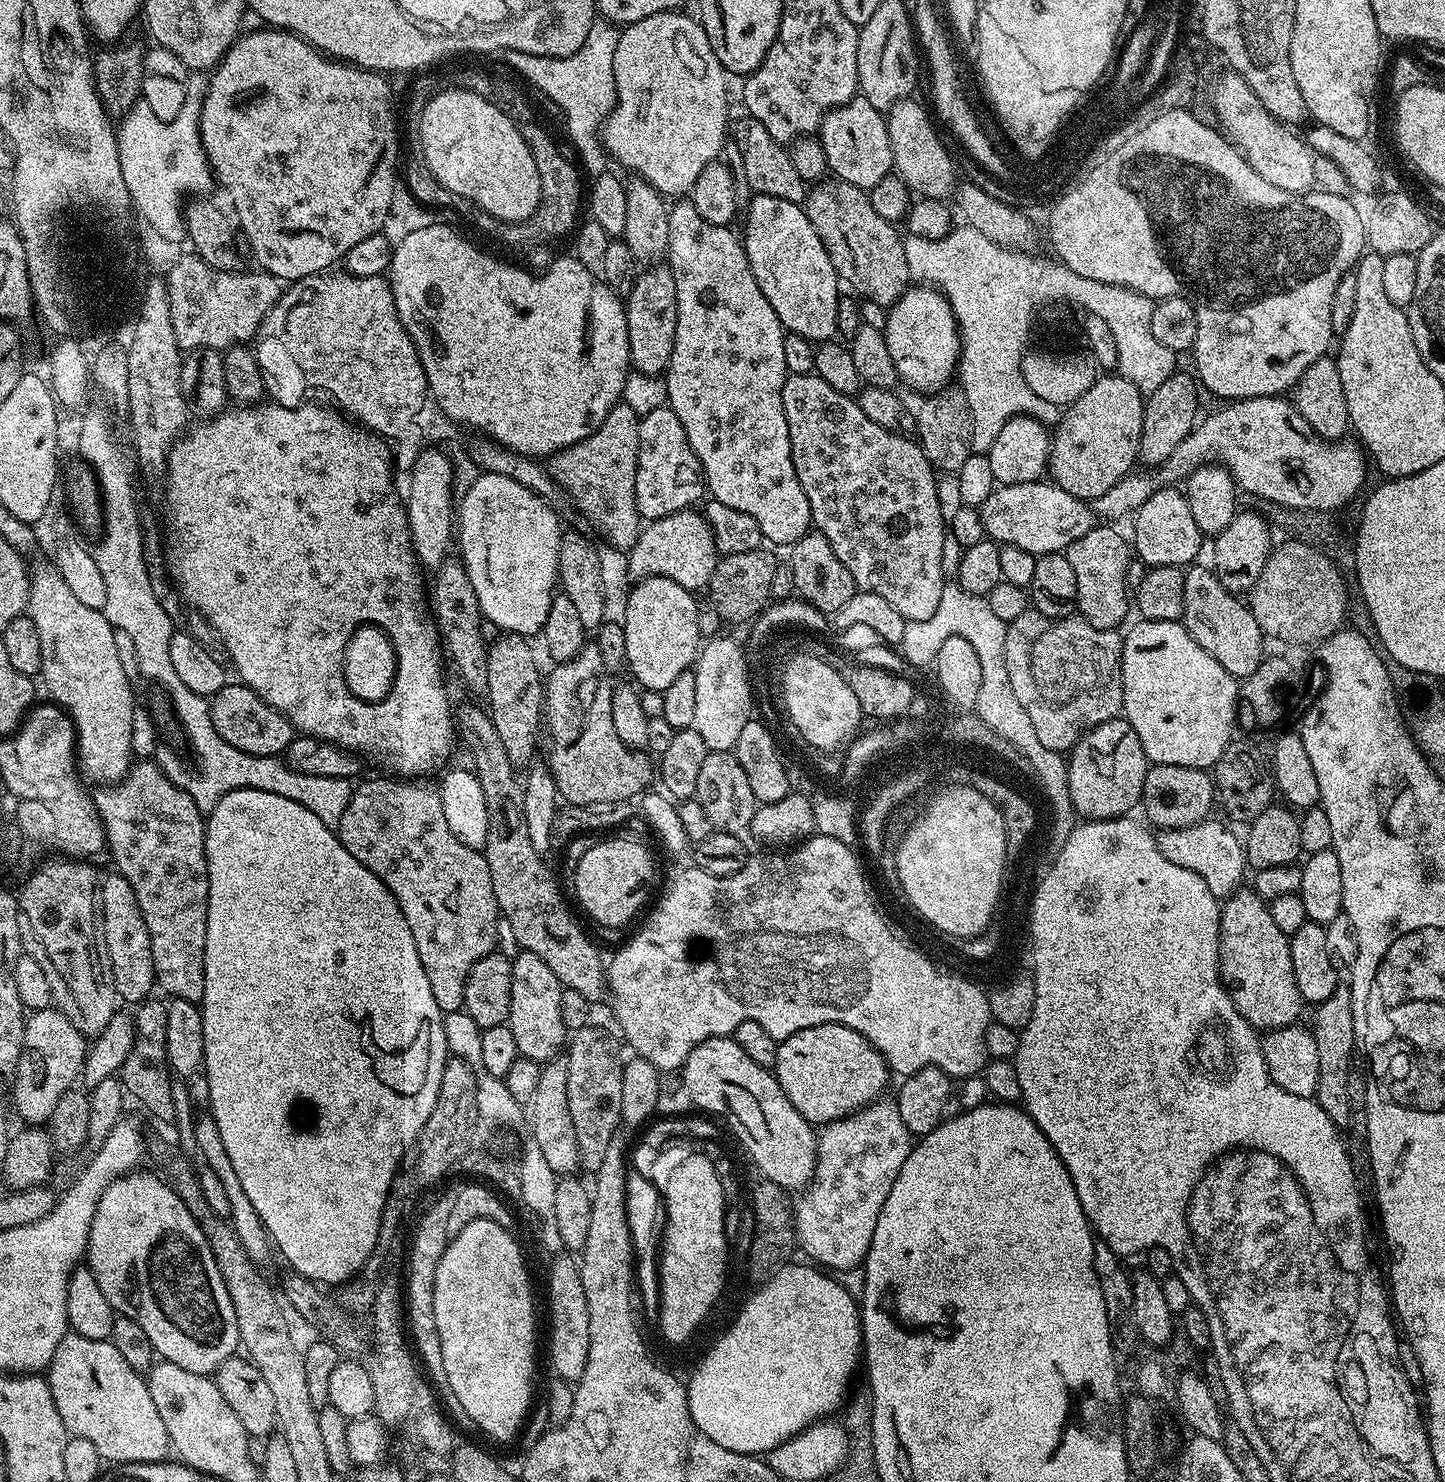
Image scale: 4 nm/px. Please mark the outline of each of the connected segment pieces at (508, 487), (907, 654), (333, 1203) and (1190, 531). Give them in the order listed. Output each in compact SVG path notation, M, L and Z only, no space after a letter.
M489 472L477 477L465 490L464 497L458 500L459 559L464 561L470 582L474 582L481 617L494 622L501 633L532 638L535 632L536 635L543 633L546 614L550 614L550 602L558 592L558 550L562 527L556 517L557 509L522 486L522 482L514 482L514 478Z
M948 582L942 590L942 599L938 601L938 610L934 610L931 618L926 618L926 622L910 620L905 623L898 651L913 669L924 670L928 668L925 661L931 656L933 649L942 646L946 638L966 638L966 642L974 646L978 662L982 662L982 690L978 690L975 713L986 726L1004 732L1008 739L1016 740L1016 743L1024 748L1024 752L1028 753L1028 757L1032 757L1040 776L1043 776L1044 787L1048 789L1051 797L1050 803L1054 806L1056 841L1063 841L1068 836L1068 829L1076 826L1078 822L1076 811L1070 802L1068 762L1061 753L1042 746L1026 710L1022 710L1022 702L1014 698L1014 686L1010 686L1010 674L1006 674L1007 629L1008 625L1002 622L1002 618L994 615L994 610L990 610L990 602L983 595L970 593L956 582Z
M236 789L224 794L214 806L212 812L207 813L206 827L204 830L204 849L206 850L206 862L208 863L208 917L206 918L206 958L204 959L204 973L206 974L206 986L204 987L204 999L200 1013L204 1019L204 1062L202 1071L208 1076L210 1096L207 1107L218 1126L218 1134L222 1134L222 1146L226 1146L226 1154L234 1171L238 1173L238 1182L242 1182L242 1190L250 1198L254 1210L258 1210L258 1218L262 1218L264 1229L272 1237L272 1242L277 1253L280 1252L288 1259L288 1268L293 1272L302 1274L308 1280L314 1280L321 1286L328 1284L340 1284L351 1281L352 1276L359 1268L363 1269L368 1261L373 1259L376 1244L381 1243L380 1223L382 1222L382 1210L386 1206L388 1191L401 1171L400 1159L407 1157L409 1148L417 1143L420 1131L426 1124L430 1112L434 1109L434 1102L438 1099L439 1086L442 1083L444 1064L450 1059L447 1046L447 1038L444 1033L445 1013L440 1011L438 1002L434 1002L434 994L430 991L430 982L426 979L426 970L422 970L422 958L418 958L418 946L414 946L414 934L410 934L410 926L406 923L406 914L398 906L394 894L386 890L386 886L346 846L342 846L339 835L333 829L326 826L326 822L320 821L306 806L298 806L298 802L290 802L290 798L282 798L282 794L274 794L267 790Z
M1179 487L1160 488L1150 494L1150 498L1146 498L1146 502L1142 502L1140 509L1134 513L1135 520L1134 552L1148 568L1180 568L1191 565L1199 557L1196 555L1200 552L1202 533L1194 522L1194 514L1190 514L1187 495Z

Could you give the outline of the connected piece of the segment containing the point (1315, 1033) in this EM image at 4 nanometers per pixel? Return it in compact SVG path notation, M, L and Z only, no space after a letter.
M1337 983L1334 994L1326 1002L1315 1005L1316 1017L1310 1023L1314 1043L1318 1046L1318 1086L1315 1100L1322 1110L1335 1122L1336 1127L1347 1129L1348 1119L1354 1116L1347 1093L1347 1079L1353 1074L1352 1052L1357 1051L1354 1034L1354 1010L1352 1009L1352 990L1347 983Z

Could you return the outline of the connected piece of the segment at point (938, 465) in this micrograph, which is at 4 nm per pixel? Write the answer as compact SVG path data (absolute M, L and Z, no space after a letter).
M945 386L939 391L925 395L922 400L924 401L921 402L920 409L915 409L914 412L914 432L921 450L937 473L959 473L959 468L974 456L974 418L970 418L970 406L964 393L959 387Z

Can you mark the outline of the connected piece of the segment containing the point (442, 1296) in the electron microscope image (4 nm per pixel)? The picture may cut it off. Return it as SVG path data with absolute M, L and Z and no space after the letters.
M479 1220L478 1222L470 1222L470 1226L466 1226L466 1230L455 1233L449 1239L446 1250L442 1254L442 1262L438 1262L438 1274L434 1278L434 1322L438 1322L438 1338L442 1342L442 1370L446 1370L446 1382L448 1383L448 1392L450 1396L456 1399L456 1404L481 1428L483 1435L487 1437L489 1441L501 1442L512 1431L515 1424L525 1424L526 1417L529 1415L530 1407L528 1403L532 1400L532 1371L536 1368L536 1312L532 1309L532 1284L528 1281L528 1268L524 1265L524 1256L520 1253L520 1244L512 1237L513 1233L509 1229L498 1226L498 1222L490 1222L489 1220Z

